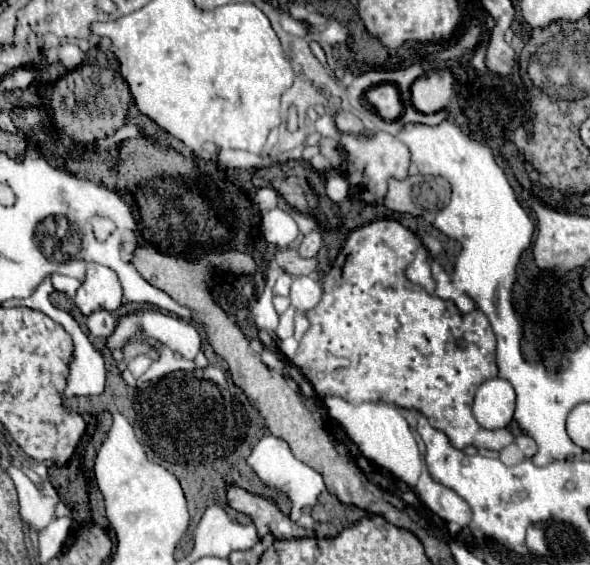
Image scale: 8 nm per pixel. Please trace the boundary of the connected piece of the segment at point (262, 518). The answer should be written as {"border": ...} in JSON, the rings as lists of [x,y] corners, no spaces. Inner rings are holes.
{"border":[[[231,484],[227,490],[227,502],[231,508],[247,514],[253,518],[259,536],[265,536],[271,532],[275,538],[303,538],[313,536],[313,530],[297,526],[289,516],[285,516],[275,500],[251,494],[237,484]]]}

